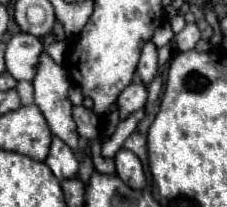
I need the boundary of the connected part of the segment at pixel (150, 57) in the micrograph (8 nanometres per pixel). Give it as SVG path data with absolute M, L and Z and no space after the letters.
M151 41L145 43L145 47L143 47L143 53L141 53L141 59L139 59L139 67L137 67L137 75L139 75L137 79L145 87L149 87L153 77L157 75L157 47Z

